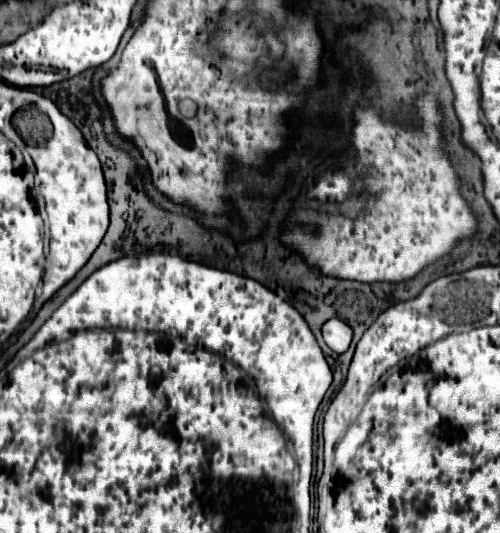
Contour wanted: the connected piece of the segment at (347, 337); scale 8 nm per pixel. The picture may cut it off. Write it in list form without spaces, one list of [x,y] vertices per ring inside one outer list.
[[[331,318],[323,324],[323,340],[335,354],[347,352],[347,348],[351,346],[351,338],[353,330],[343,320]]]

